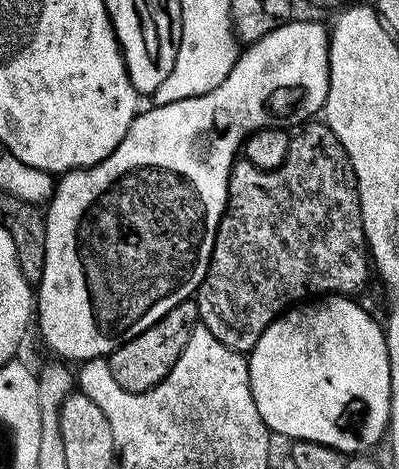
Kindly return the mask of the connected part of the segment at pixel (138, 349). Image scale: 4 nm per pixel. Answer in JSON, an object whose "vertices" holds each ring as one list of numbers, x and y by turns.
{"vertices":[[191,298,180,302,180,306,172,306,160,322,148,326,136,338,124,342,117,350,110,353,108,363,112,370,112,378,124,386,129,392,147,392,156,387,159,382,176,366,176,358,184,354,184,346,188,346,188,338,192,330,199,327,198,302]]}

